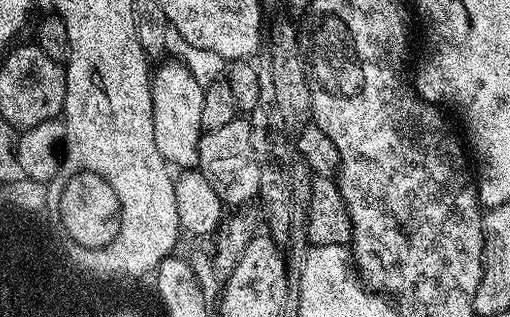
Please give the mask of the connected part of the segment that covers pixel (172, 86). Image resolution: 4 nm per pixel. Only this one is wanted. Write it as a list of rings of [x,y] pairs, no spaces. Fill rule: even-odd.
[[[183,62],[164,64],[151,73],[152,113],[154,114],[154,142],[164,163],[177,169],[195,169],[200,163],[198,146],[204,132],[202,126],[202,98],[205,87],[195,81]]]

